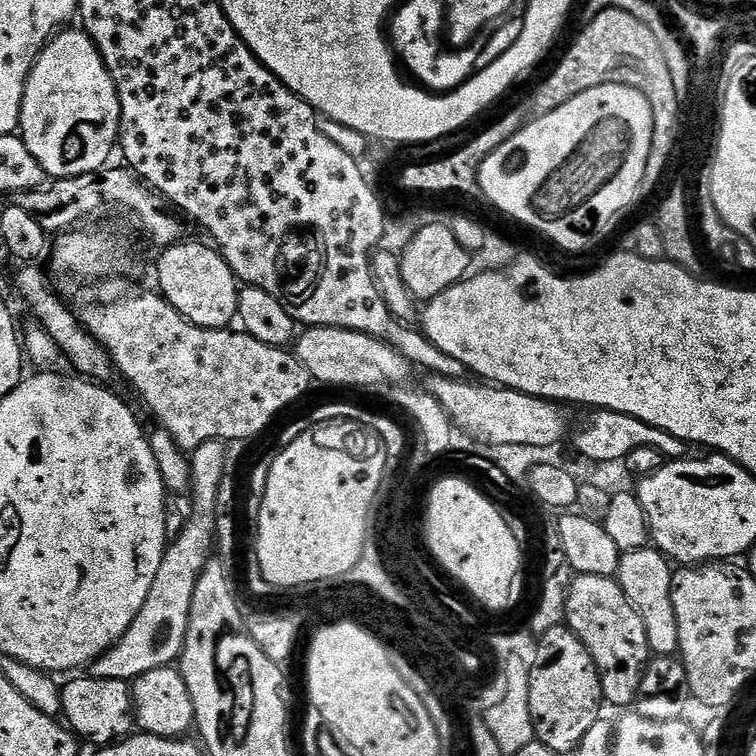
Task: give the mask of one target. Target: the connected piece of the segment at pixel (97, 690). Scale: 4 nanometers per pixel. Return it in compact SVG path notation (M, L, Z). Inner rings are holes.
M80 674L72 679L76 678L60 689L62 716L67 727L81 741L89 740L95 746L107 746L133 735L136 707L132 701L131 683L118 678L94 678L91 674Z

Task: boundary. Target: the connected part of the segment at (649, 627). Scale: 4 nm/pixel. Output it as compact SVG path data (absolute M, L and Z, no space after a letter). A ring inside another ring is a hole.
M652 546L623 553L615 574L615 579L619 580L630 606L638 610L642 626L646 626L648 647L656 656L676 656L680 650L678 618L674 614L672 601L673 575L674 568L668 557Z

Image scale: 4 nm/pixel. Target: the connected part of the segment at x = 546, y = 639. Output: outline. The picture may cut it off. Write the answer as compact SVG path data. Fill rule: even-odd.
M559 626L541 635L540 656L548 660L533 667L528 673L530 686L530 714L534 722L536 740L550 746L558 754L575 753L578 742L590 731L596 720L601 719L600 675L590 650L572 633L571 628Z

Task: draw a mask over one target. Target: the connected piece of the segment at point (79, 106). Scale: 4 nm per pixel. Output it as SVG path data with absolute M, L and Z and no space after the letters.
M83 30L68 31L57 31L33 64L24 91L18 129L18 135L24 141L26 150L34 154L42 170L52 178L81 176L100 171L111 161L120 139L120 103L114 78L110 78L110 70L106 70L102 54L96 49L88 33Z

